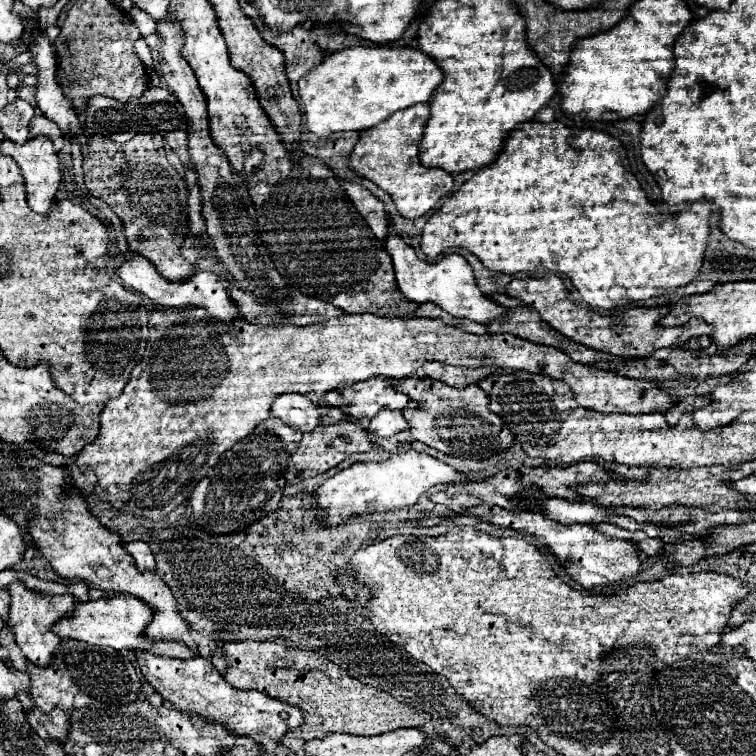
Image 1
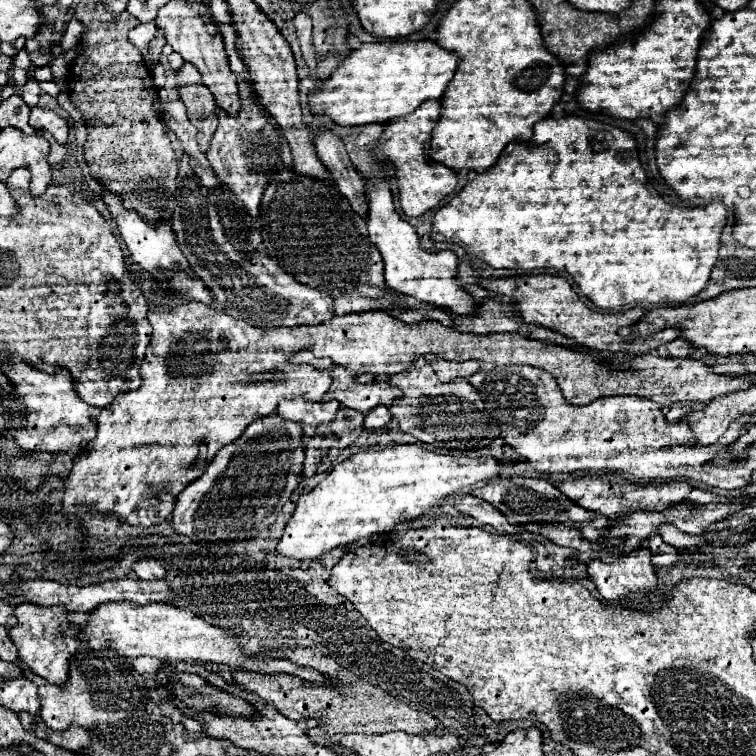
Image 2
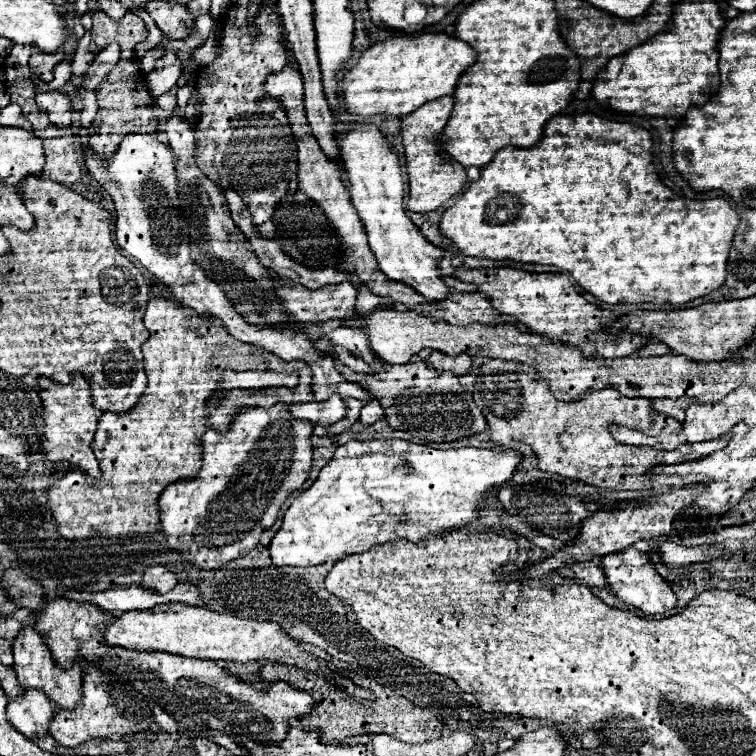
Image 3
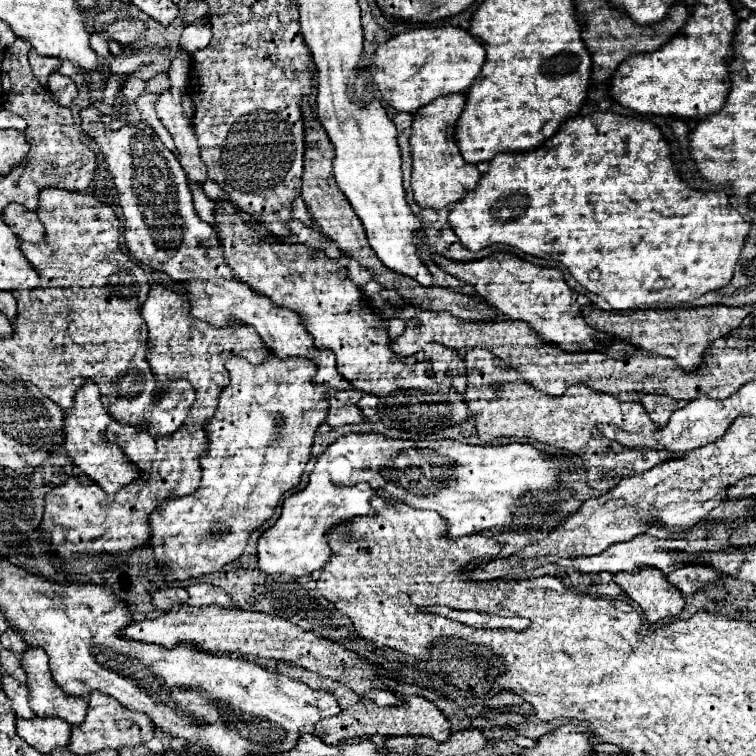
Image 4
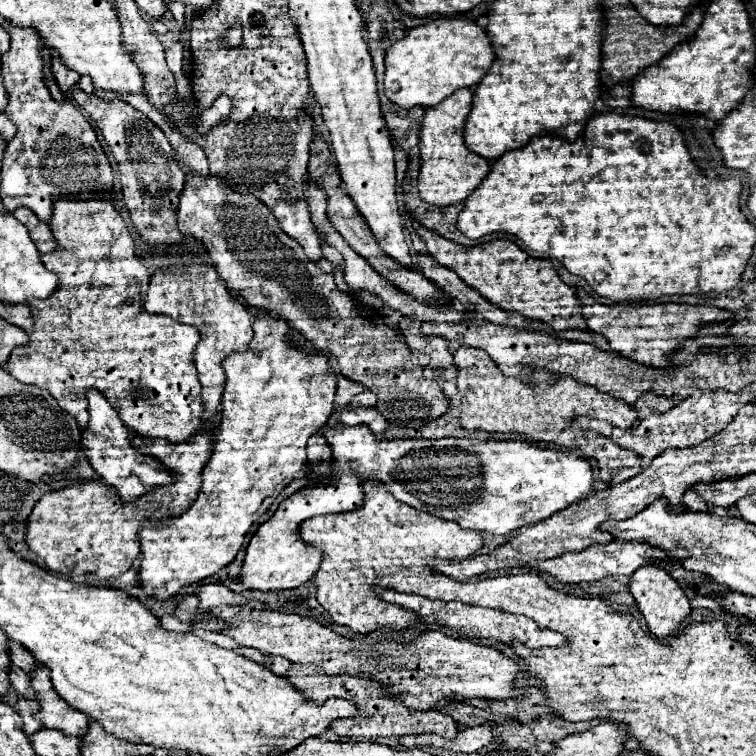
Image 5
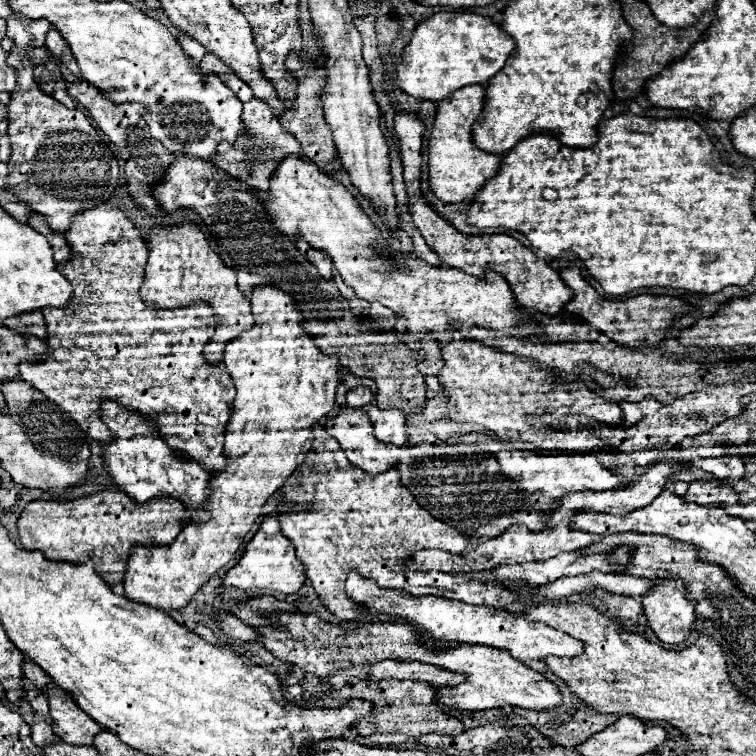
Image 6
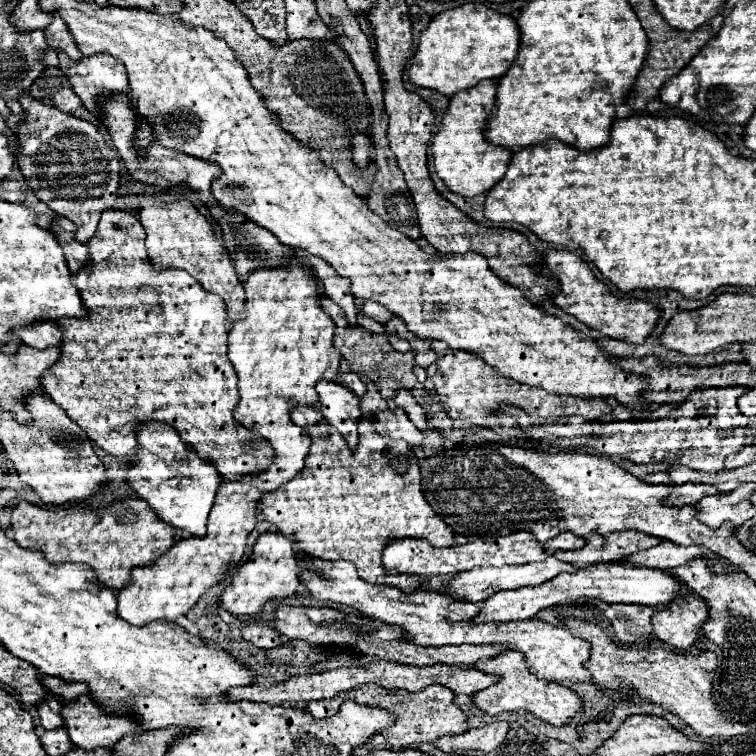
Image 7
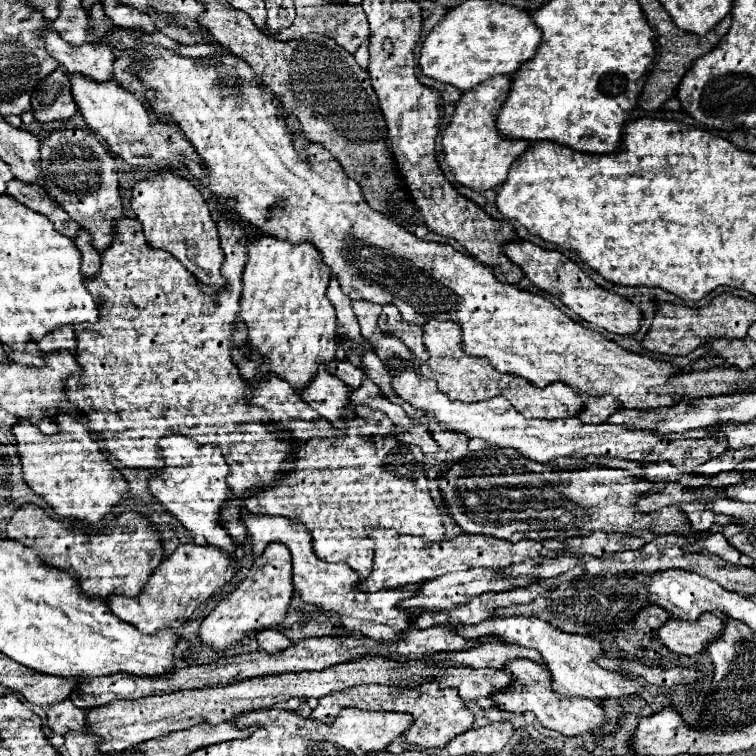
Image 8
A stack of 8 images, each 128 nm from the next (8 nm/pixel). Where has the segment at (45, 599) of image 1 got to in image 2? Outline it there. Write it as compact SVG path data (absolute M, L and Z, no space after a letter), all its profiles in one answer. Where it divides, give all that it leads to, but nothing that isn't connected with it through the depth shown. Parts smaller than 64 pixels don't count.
M22 602L14 608L18 622L10 628L10 638L18 648L18 658L28 664L28 668L52 684L68 682L68 658L80 644L80 630L68 618L68 610L60 606L36 606L32 602Z

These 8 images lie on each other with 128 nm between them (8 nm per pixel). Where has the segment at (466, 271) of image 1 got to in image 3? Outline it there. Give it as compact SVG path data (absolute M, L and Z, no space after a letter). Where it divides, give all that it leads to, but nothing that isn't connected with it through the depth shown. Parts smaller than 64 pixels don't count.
M358 124L356 130L338 134L338 146L352 204L364 224L370 250L374 252L380 270L390 280L414 288L430 302L444 300L450 294L438 274L438 262L444 258L444 250L430 244L404 212L404 182L396 152L392 152L382 132L372 124Z

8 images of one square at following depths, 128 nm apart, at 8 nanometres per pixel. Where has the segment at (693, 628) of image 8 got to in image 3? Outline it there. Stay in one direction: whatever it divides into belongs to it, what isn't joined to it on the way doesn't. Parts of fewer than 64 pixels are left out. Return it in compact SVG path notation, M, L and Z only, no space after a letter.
M628 548L620 554L610 554L610 558L606 558L606 562L604 562L604 576L608 580L612 594L618 600L622 600L624 604L632 604L634 608L642 610L648 616L666 614L668 610L672 610L676 606L676 596L674 596L670 584L654 570L646 552Z

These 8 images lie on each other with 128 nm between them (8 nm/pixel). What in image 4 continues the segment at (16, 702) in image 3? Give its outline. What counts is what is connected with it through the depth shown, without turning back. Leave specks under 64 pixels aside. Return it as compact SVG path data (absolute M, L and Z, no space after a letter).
M16 718L16 732L32 748L50 754L54 748L68 748L70 724L64 720L42 720L42 718Z

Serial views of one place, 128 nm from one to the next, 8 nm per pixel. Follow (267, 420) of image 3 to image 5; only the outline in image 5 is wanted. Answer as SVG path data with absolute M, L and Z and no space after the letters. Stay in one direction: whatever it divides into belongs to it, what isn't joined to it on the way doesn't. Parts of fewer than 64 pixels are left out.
M272 314L256 316L254 338L246 352L232 352L224 358L222 368L228 376L224 396L222 396L222 420L216 432L214 454L204 466L202 488L190 510L174 516L168 524L142 524L140 528L140 548L142 564L140 578L142 588L148 596L158 600L168 600L180 590L188 588L212 576L226 564L234 560L244 544L246 534L252 524L272 506L276 496L298 476L306 462L306 442L316 434L334 410L336 376L328 370L328 358L324 354L308 354L304 350L292 348L286 336L290 326L286 320Z

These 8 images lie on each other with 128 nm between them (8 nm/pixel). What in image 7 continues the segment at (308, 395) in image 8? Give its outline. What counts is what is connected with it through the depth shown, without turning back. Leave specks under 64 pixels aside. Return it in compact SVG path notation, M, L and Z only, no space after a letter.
M318 382L320 412L324 420L338 428L348 442L348 448L356 452L358 446L358 422L364 418L360 412L360 398L356 398L346 386L336 382Z

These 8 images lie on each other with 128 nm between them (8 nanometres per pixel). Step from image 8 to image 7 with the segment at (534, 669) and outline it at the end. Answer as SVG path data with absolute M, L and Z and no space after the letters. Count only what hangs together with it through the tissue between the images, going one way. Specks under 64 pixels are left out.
M504 650L498 656L492 658L482 658L476 664L472 664L472 668L478 668L480 672L486 674L496 674L498 682L486 690L480 690L476 694L472 694L472 700L476 704L476 708L480 708L482 712L488 714L498 714L498 712L506 712L506 710L528 710L538 718L548 720L554 726L564 726L568 722L570 716L574 716L576 712L582 710L582 700L576 692L572 692L566 686L560 684L552 684L546 680L538 680L528 666L524 664L524 658L520 652L516 650Z

